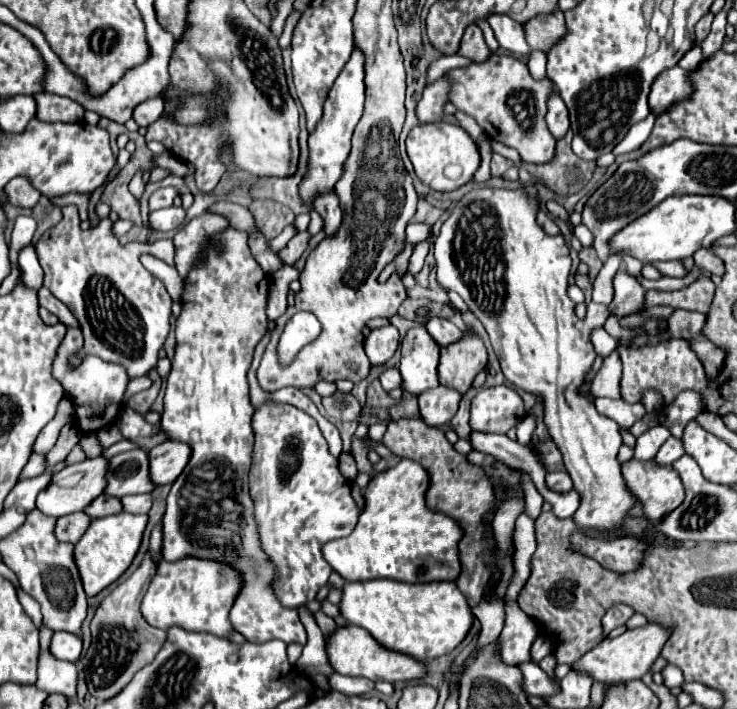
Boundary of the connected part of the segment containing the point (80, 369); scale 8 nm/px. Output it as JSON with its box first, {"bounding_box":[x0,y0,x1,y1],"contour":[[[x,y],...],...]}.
{"bounding_box":[53,329,127,433],"contour":[[[67,329],[67,335],[65,335],[61,347],[57,349],[57,357],[53,361],[53,377],[63,385],[65,391],[71,393],[71,401],[75,407],[75,421],[77,421],[79,429],[83,433],[87,433],[87,431],[99,431],[115,421],[115,417],[121,409],[125,387],[127,387],[127,375],[125,375],[123,367],[111,365],[93,355],[85,355],[77,367],[71,367],[69,357],[77,355],[81,349],[83,349],[81,329]]]}

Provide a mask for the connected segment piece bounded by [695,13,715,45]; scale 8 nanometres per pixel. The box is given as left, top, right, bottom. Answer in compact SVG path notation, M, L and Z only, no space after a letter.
M707 13L705 17L701 17L701 21L697 23L697 27L695 27L695 33L697 33L697 45L709 35L709 31L711 31L711 23L713 23L713 19L715 19L715 15L713 13Z

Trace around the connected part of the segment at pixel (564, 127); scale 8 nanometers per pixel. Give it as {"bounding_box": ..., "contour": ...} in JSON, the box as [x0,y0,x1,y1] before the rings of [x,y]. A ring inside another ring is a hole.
{"bounding_box":[547,91,569,141],"contour":[[[557,91],[549,99],[547,107],[549,107],[549,111],[547,111],[547,127],[549,127],[551,135],[559,141],[569,131],[569,115],[567,115],[567,107],[565,107],[565,103],[559,97]]]}

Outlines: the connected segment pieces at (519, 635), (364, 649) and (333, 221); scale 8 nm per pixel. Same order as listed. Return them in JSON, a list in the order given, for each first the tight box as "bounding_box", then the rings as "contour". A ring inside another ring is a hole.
[{"bounding_box":[499,603,535,665],"contour":[[[509,603],[505,605],[507,611],[507,619],[505,619],[505,627],[499,635],[499,645],[501,645],[501,653],[503,659],[509,665],[521,665],[529,659],[529,647],[535,641],[535,625],[533,621],[519,609],[517,603]]]},{"bounding_box":[325,625,425,683],"contour":[[[355,625],[337,627],[331,635],[327,635],[325,651],[327,651],[327,657],[329,657],[333,671],[337,671],[341,675],[367,677],[367,679],[373,679],[373,681],[389,681],[389,683],[419,679],[419,677],[425,675],[423,663],[415,661],[413,657],[409,659],[407,655],[399,655],[395,651],[381,647],[365,629],[355,627]]]},{"bounding_box":[313,193,341,235],"contour":[[[325,193],[325,197],[317,197],[313,209],[323,217],[327,235],[333,235],[341,225],[341,207],[337,193]]]}]

